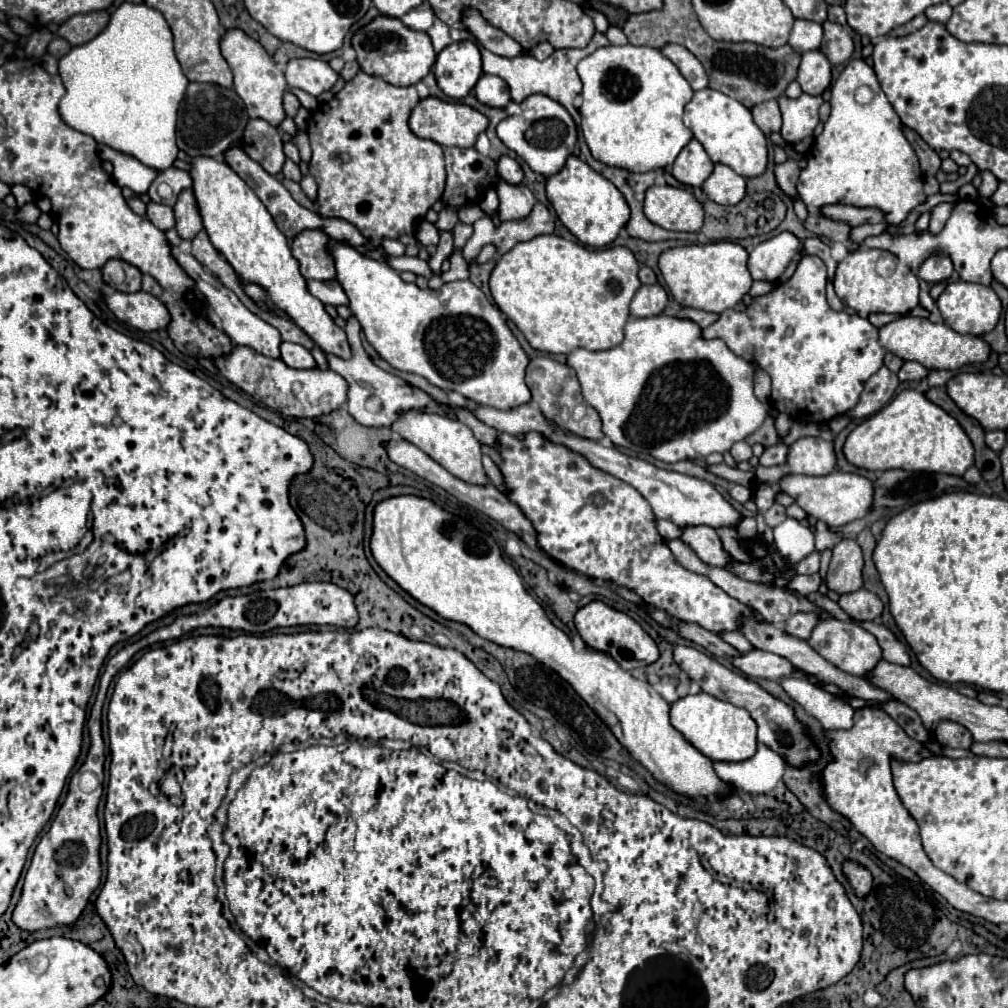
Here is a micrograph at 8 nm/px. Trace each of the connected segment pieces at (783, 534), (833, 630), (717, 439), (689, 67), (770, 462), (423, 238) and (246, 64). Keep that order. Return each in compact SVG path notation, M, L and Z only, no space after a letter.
M787 518L779 526L775 526L773 536L775 536L777 552L789 564L799 564L803 558L815 552L813 532L795 518Z
M835 618L823 620L821 626L817 626L817 630L813 630L809 644L833 666L837 666L839 670L845 670L847 674L859 676L859 678L867 678L871 674L871 670L877 666L877 662L883 658L883 650L877 642L877 638L863 630L857 624L849 624L849 622L841 622Z
M659 314L659 316L651 316L651 318L635 318L635 320L629 318L629 322L625 324L625 340L619 346L615 346L611 350L603 350L603 352L591 352L585 348L577 348L567 354L567 364L577 372L585 402L589 402L589 406L593 406L599 412L599 416L603 420L603 434L619 448L627 448L637 454L649 454L661 462L701 460L713 452L725 454L735 442L753 434L769 414L769 404L759 402L757 396L753 394L753 366L751 366L751 362L733 354L721 338L713 338L713 340L703 338L701 326L689 318L677 318L677 316L667 316L667 314Z
M665 44L661 52L679 68L679 72L691 84L693 90L703 90L707 86L707 74L705 74L703 64L685 46Z
M779 444L779 446L769 446L767 452L759 458L761 466L775 466L775 464L785 464L787 462L787 454L789 454L789 446L787 444Z
M421 222L421 226L419 226L419 230L417 230L417 240L423 244L423 246L429 246L429 244L433 244L433 246L437 246L439 244L439 234L437 234L437 230L435 230L435 226L433 224L429 224L429 222Z
M227 30L225 38L221 40L221 52L225 60L229 62L229 68L235 76L235 92L245 102L245 108L251 118L263 118L271 126L279 126L285 120L283 110L283 92L287 90L287 80L283 76L283 70L273 62L273 58L265 52L265 48L249 38L247 34L241 34L241 30Z

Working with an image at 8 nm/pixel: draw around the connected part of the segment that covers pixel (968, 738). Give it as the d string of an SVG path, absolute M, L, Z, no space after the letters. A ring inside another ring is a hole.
M941 720L937 724L935 734L937 734L937 742L949 748L969 748L973 742L973 736L965 726L949 720Z

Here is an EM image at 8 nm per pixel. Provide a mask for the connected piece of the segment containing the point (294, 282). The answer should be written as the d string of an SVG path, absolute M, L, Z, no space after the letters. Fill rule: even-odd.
M193 158L191 162L193 190L211 244L227 258L241 280L261 286L271 304L305 330L305 334L315 340L325 354L349 358L351 348L347 344L345 330L339 328L327 314L325 304L307 290L307 280L299 272L299 262L293 258L287 238L275 226L257 194L229 168L227 162L219 162L215 158Z

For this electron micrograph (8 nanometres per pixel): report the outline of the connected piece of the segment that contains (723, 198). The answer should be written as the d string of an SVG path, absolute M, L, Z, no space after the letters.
M715 164L715 170L701 188L717 204L737 204L745 196L745 178L725 164Z

